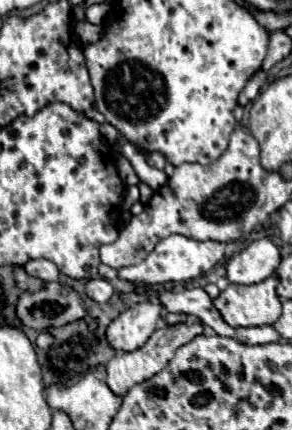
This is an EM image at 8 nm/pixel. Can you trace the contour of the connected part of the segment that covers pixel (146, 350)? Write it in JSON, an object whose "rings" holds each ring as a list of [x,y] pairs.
{"rings":[[[195,322],[193,326],[185,326],[185,324],[177,324],[177,326],[161,326],[159,330],[153,332],[153,336],[137,350],[133,352],[117,352],[111,362],[107,364],[107,386],[113,390],[113,394],[117,396],[125,396],[129,392],[129,388],[133,388],[135,384],[141,384],[149,378],[153,378],[157,372],[161,372],[169,358],[175,354],[175,350],[183,344],[187,344],[189,340],[193,340],[195,336],[199,336],[203,332],[203,324]]]}

